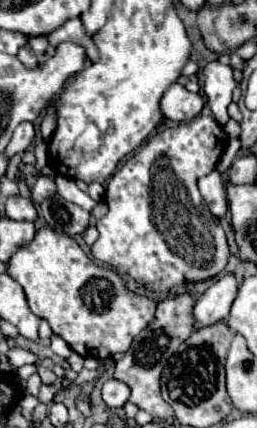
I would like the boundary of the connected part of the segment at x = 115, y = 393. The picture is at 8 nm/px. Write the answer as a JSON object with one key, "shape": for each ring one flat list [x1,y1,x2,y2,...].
{"shape":[[107,380,103,384,103,388,101,388,101,396,107,402,107,406,111,406,111,408,123,406,127,402,129,394,131,394,129,388,123,382,119,382,119,380]]}

